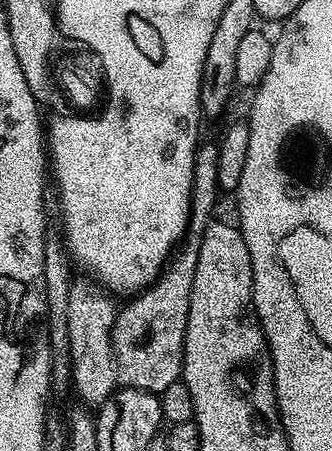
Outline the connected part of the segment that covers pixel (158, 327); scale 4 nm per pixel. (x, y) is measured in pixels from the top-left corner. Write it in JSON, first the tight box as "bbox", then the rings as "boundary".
{"bbox":[114,141,220,396],"boundary":[[[213,141],[205,142],[194,152],[189,225],[176,253],[162,267],[155,282],[135,293],[127,301],[131,302],[126,307],[123,305],[114,317],[114,377],[117,385],[127,390],[143,390],[162,396],[182,376],[182,353],[186,343],[192,280],[196,276],[196,260],[200,256],[200,240],[215,217],[214,205],[220,197],[216,176],[218,148]]]}

